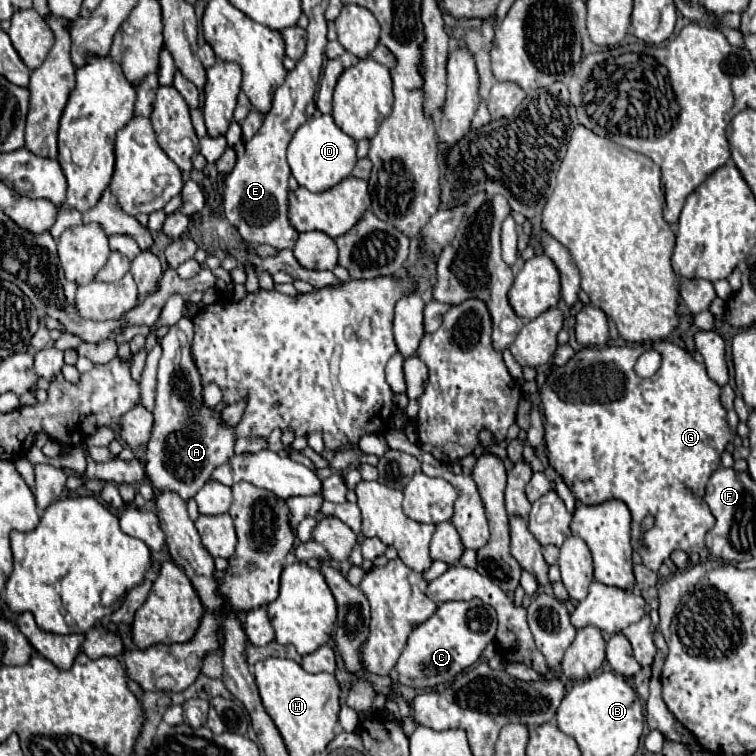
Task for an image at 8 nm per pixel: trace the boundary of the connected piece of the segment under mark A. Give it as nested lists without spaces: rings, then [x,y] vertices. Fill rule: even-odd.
[[[181,318],[159,340],[161,340],[163,354],[159,360],[157,402],[153,410],[153,432],[145,452],[145,468],[149,472],[151,484],[157,490],[175,492],[187,502],[207,482],[211,472],[233,456],[233,446],[235,446],[233,428],[221,426],[219,414],[213,414],[209,408],[201,404],[203,402],[201,376],[189,352],[193,340],[191,320]]]

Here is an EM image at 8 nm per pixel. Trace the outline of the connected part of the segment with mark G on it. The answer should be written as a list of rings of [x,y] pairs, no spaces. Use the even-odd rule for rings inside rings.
[[[661,340],[653,342],[653,350],[663,356],[661,368],[653,378],[639,378],[635,374],[635,362],[643,350],[645,346],[605,346],[601,350],[581,348],[567,364],[555,366],[547,374],[539,396],[545,416],[549,464],[581,504],[597,506],[613,498],[625,502],[633,516],[631,546],[641,554],[643,564],[657,572],[677,546],[687,554],[701,552],[705,548],[705,536],[715,524],[715,516],[703,500],[705,484],[721,466],[721,454],[733,436],[727,424],[727,412],[719,400],[721,386],[707,376],[703,364],[695,362],[693,356],[677,344]],[[645,514],[655,518],[649,530],[641,528]]]

